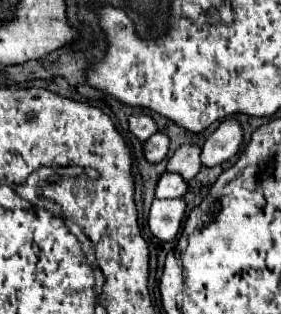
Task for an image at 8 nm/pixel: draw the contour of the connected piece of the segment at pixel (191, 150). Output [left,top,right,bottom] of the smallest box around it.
[167,145,201,181]

